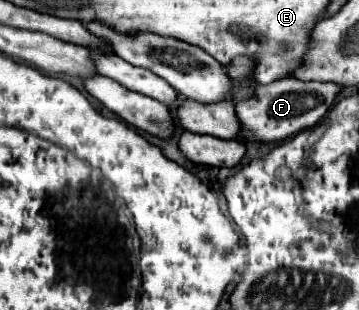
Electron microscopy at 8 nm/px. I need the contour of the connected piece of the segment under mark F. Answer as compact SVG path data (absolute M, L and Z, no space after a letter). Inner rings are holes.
M279 79L269 85L255 85L253 97L235 103L235 115L239 121L239 139L243 141L283 141L307 127L313 127L333 105L339 85L335 83L303 83L297 79Z

